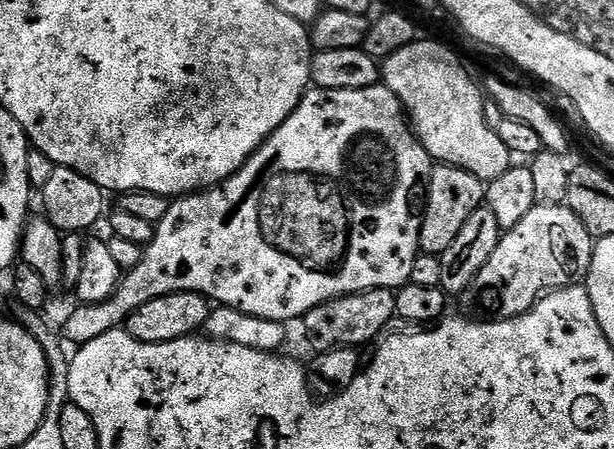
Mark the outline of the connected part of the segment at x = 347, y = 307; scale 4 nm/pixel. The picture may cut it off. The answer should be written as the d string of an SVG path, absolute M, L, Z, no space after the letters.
M369 289L363 293L350 293L347 297L325 301L320 303L320 307L312 307L312 311L305 315L304 324L311 350L314 353L323 353L333 349L363 347L369 341L377 342L387 332L386 324L392 319L395 320L395 317L394 293L389 289Z

